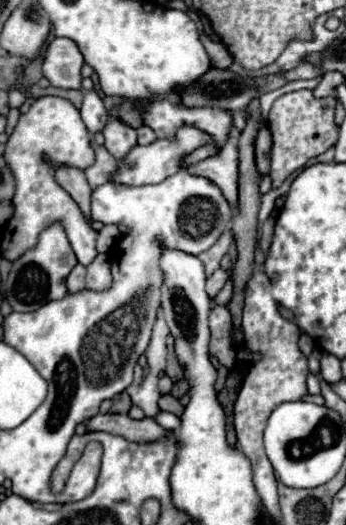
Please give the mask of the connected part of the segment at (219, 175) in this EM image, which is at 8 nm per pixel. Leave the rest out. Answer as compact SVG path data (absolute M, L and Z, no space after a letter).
M227 143L215 157L209 157L189 169L193 175L211 179L225 195L229 205L237 209L239 199L239 149Z

